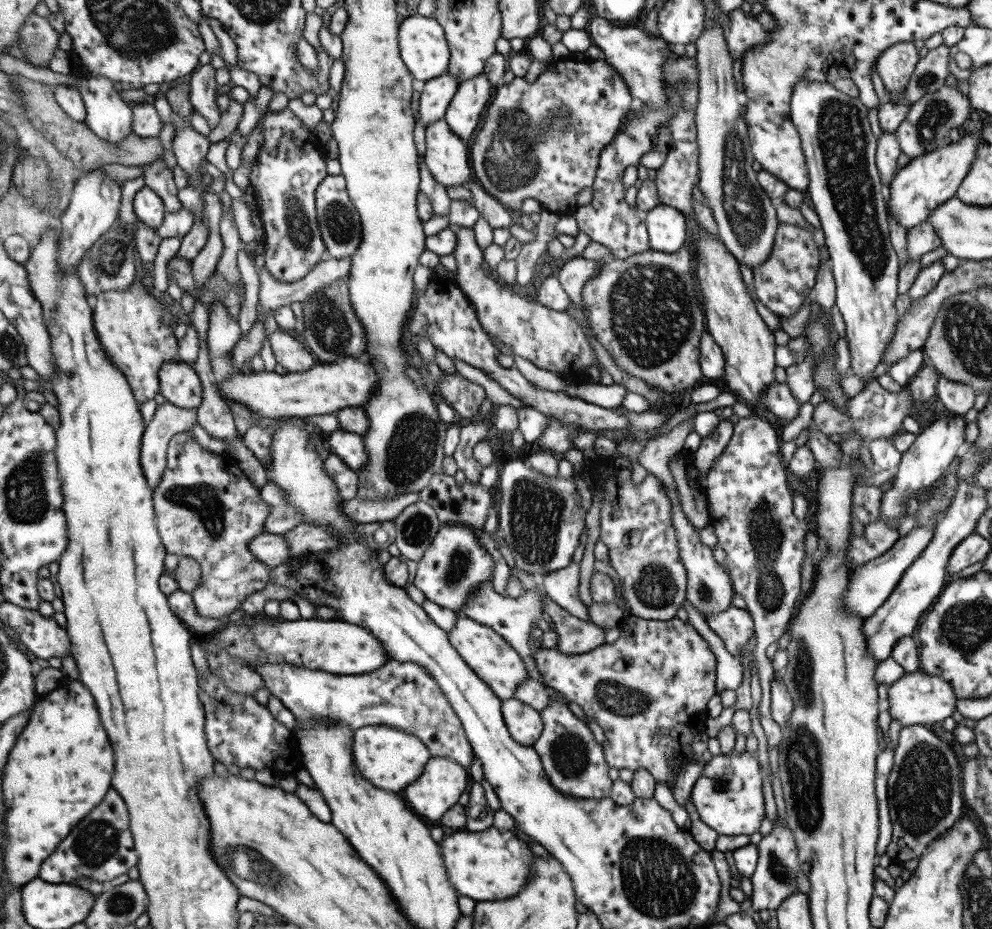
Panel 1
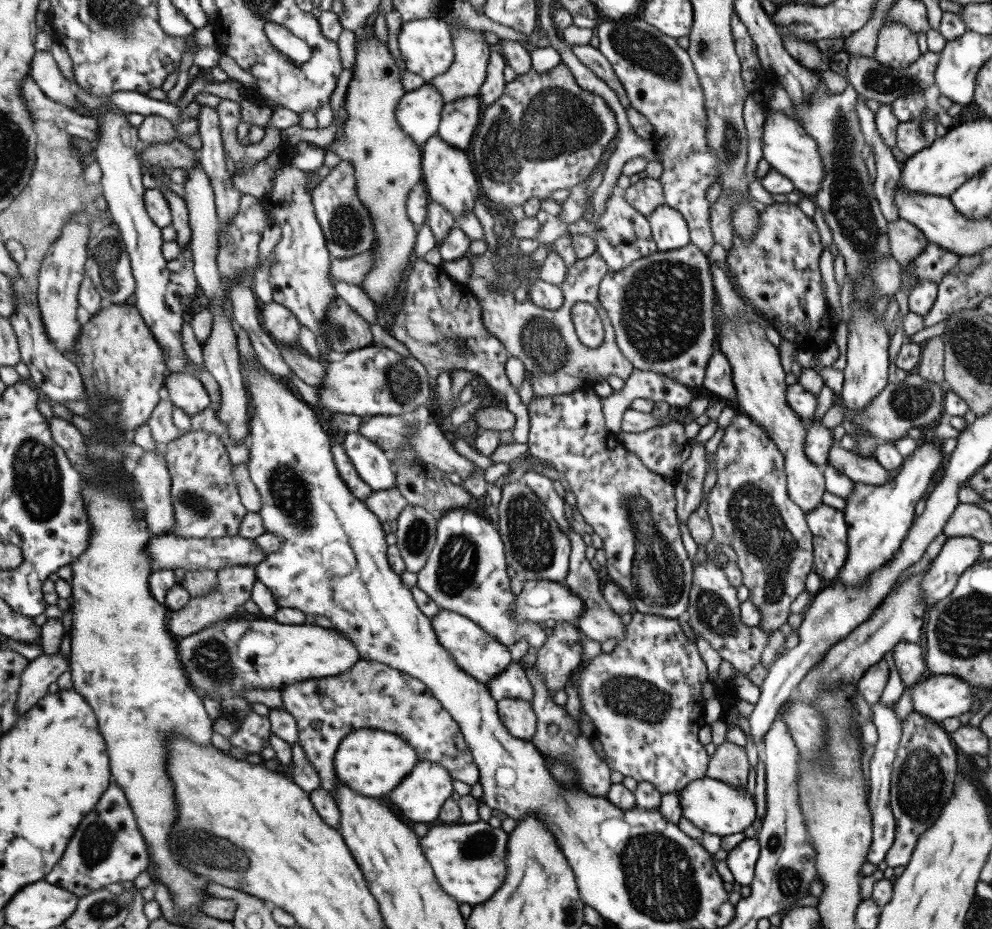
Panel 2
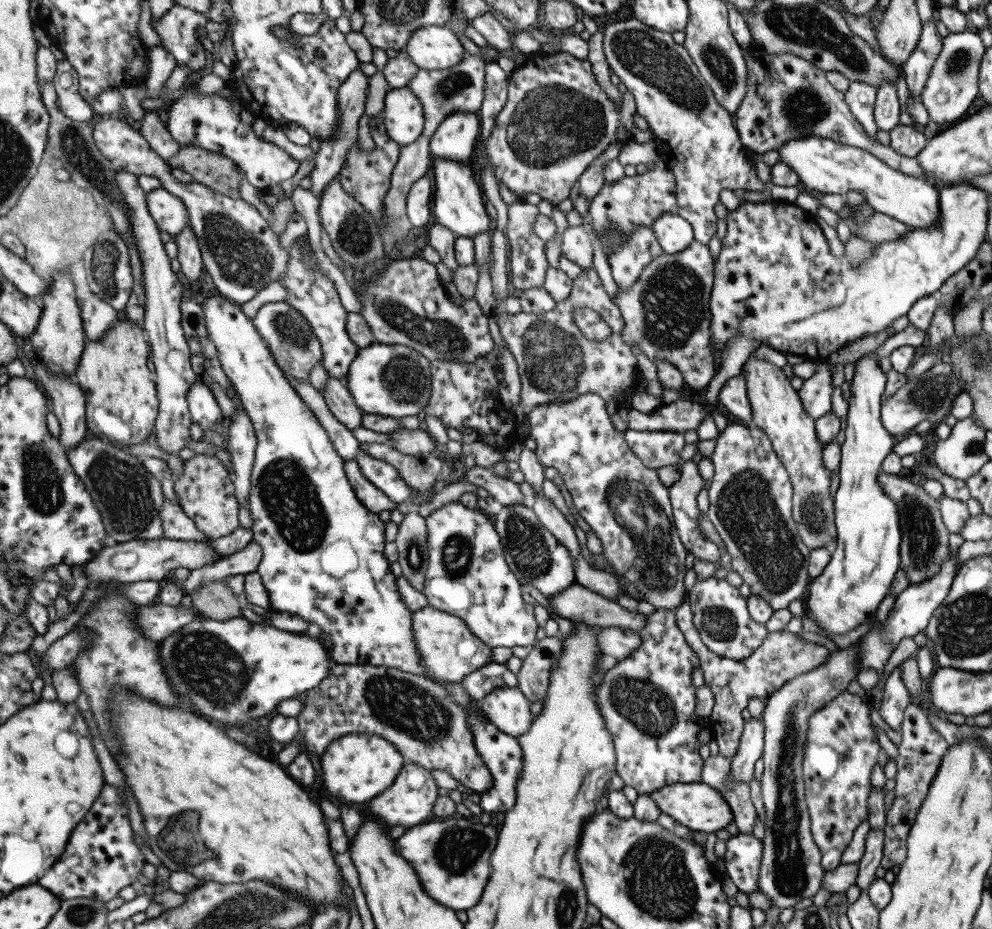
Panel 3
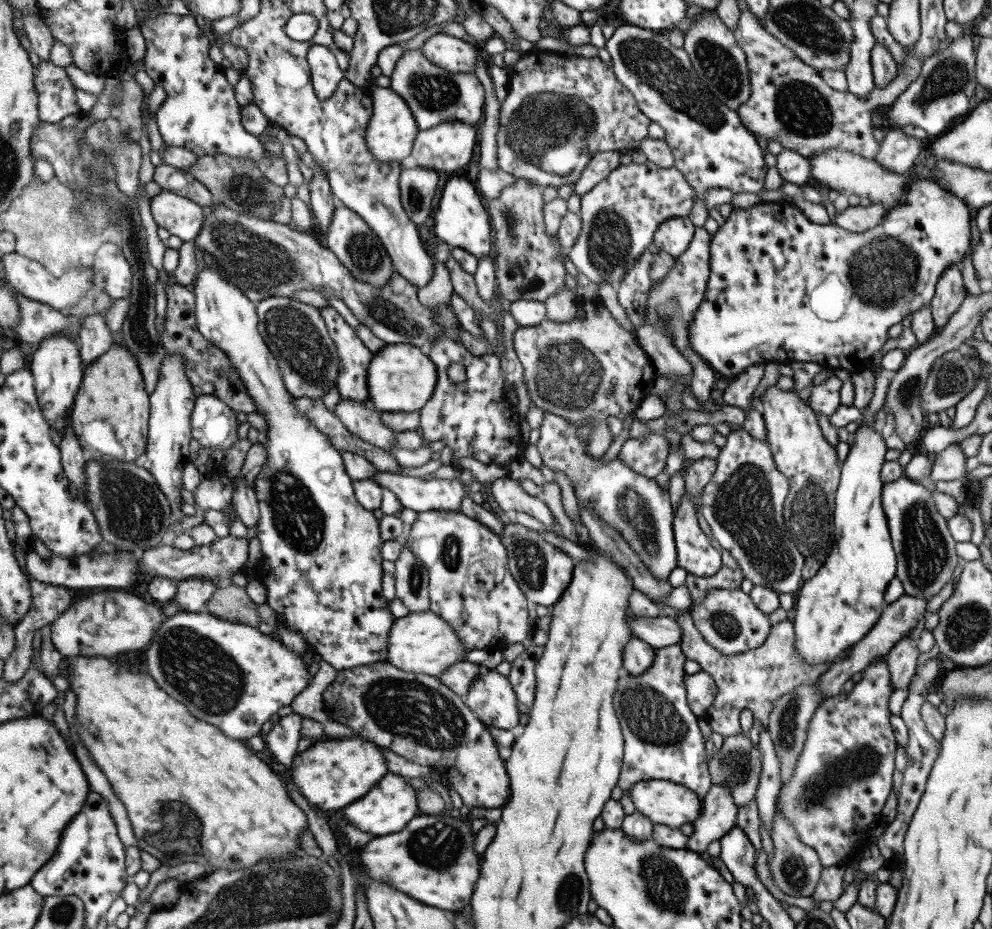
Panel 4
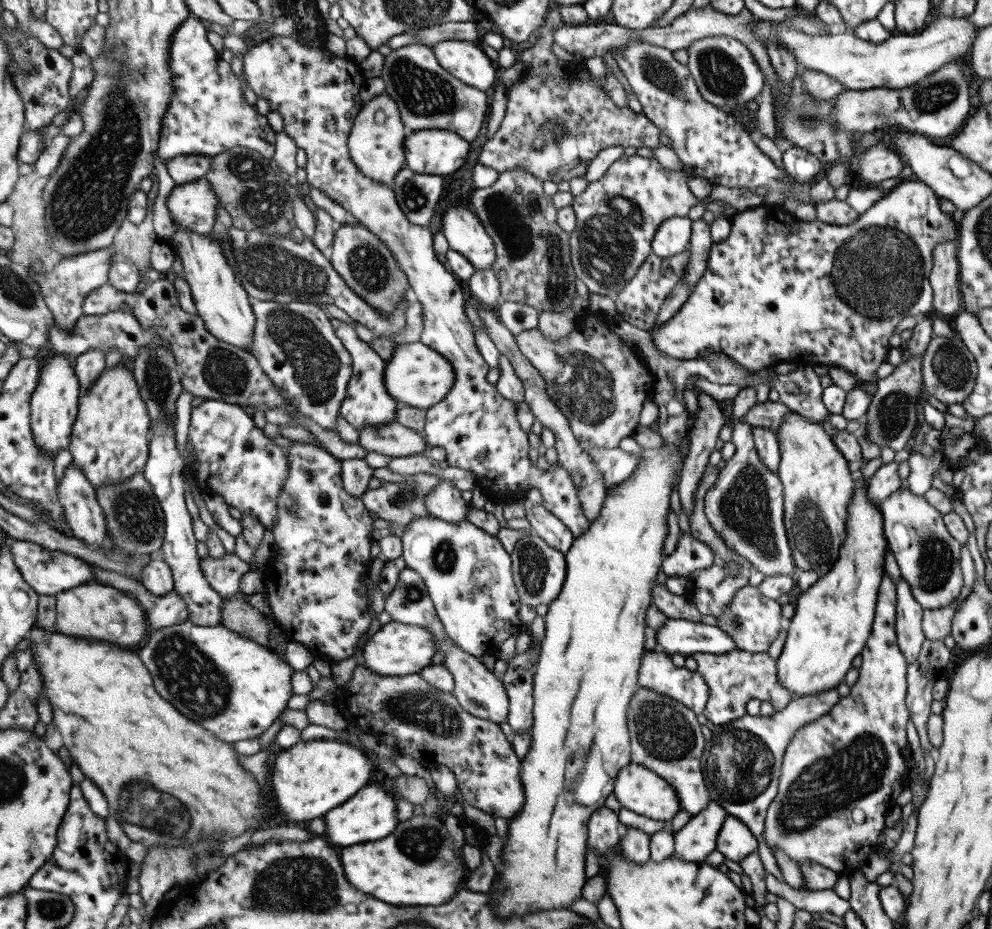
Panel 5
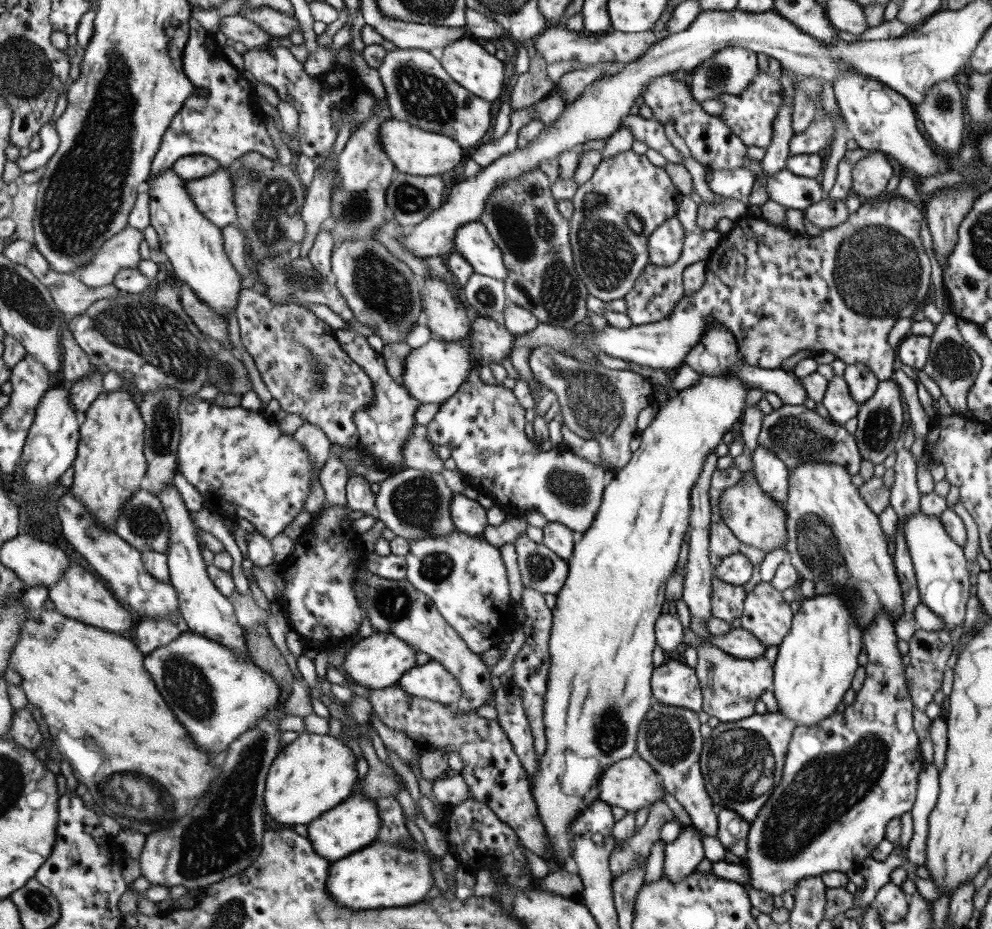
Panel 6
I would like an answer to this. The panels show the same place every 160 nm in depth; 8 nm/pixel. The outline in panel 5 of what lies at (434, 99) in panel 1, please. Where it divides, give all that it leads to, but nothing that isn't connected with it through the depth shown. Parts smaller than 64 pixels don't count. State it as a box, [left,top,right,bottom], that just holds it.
[349,91,408,185]

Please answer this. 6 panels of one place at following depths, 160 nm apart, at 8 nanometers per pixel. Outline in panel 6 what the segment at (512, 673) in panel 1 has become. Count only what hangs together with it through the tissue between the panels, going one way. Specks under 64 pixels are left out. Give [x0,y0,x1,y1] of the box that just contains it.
[341,632,418,688]

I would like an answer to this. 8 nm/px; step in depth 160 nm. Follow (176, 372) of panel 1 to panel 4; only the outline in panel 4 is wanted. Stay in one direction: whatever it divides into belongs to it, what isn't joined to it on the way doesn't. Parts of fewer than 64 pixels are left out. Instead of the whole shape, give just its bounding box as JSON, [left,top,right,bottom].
[192,394,239,454]

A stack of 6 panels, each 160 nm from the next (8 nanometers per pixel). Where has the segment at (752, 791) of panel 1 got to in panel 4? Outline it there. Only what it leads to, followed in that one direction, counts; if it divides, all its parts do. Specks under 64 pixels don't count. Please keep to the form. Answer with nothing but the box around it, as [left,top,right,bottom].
[628,780,702,829]

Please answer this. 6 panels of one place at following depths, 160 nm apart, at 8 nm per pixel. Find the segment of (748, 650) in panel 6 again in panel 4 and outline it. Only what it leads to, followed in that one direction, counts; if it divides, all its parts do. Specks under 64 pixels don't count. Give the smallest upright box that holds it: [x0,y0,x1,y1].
[627,614,681,649]

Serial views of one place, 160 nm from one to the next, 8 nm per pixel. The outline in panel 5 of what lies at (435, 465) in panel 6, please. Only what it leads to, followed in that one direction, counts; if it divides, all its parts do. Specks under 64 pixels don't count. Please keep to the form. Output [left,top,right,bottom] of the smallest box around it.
[358,423,425,457]

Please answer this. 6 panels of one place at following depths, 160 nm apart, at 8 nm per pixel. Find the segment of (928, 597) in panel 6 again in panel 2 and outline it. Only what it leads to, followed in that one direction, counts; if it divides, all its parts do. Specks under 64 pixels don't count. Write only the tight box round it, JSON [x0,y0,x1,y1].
[826,443,891,486]

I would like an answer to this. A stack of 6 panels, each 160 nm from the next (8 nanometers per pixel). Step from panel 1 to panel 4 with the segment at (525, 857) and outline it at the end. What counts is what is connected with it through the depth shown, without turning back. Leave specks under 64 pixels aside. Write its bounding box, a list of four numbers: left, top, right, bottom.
[358,813,481,912]

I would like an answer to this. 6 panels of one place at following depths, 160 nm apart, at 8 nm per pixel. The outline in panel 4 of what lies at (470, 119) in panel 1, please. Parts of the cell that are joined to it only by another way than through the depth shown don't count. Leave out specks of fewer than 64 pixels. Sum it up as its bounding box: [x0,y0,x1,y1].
[411,121,475,174]

